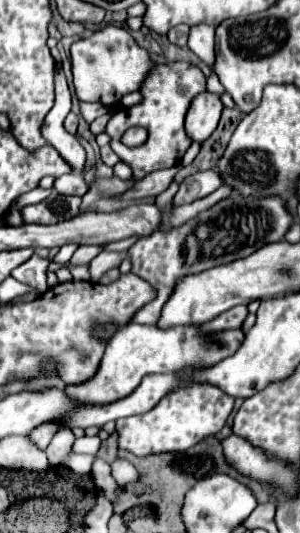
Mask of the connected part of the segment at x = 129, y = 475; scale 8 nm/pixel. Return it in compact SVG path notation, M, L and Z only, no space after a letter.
M116 457L116 461L112 463L112 477L114 477L116 483L120 483L120 485L138 479L134 465L132 465L130 461L126 461L126 459L120 459L120 457Z

